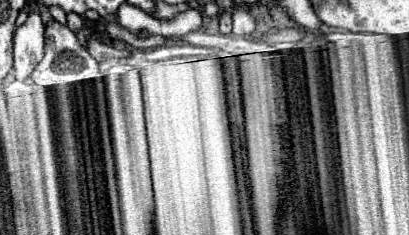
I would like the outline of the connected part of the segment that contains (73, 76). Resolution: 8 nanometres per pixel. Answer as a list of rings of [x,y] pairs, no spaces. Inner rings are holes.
[[[50,20],[46,24],[44,38],[46,38],[44,58],[42,58],[42,62],[32,72],[32,78],[36,78],[38,84],[42,84],[46,88],[56,88],[56,86],[74,86],[76,82],[88,82],[92,78],[100,78],[98,62],[78,42],[76,34],[68,26],[56,22],[56,20]]]

